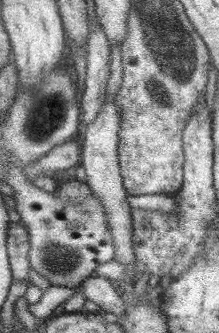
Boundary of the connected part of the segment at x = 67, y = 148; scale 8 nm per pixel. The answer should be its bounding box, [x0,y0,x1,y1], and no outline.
[25,141,84,182]

